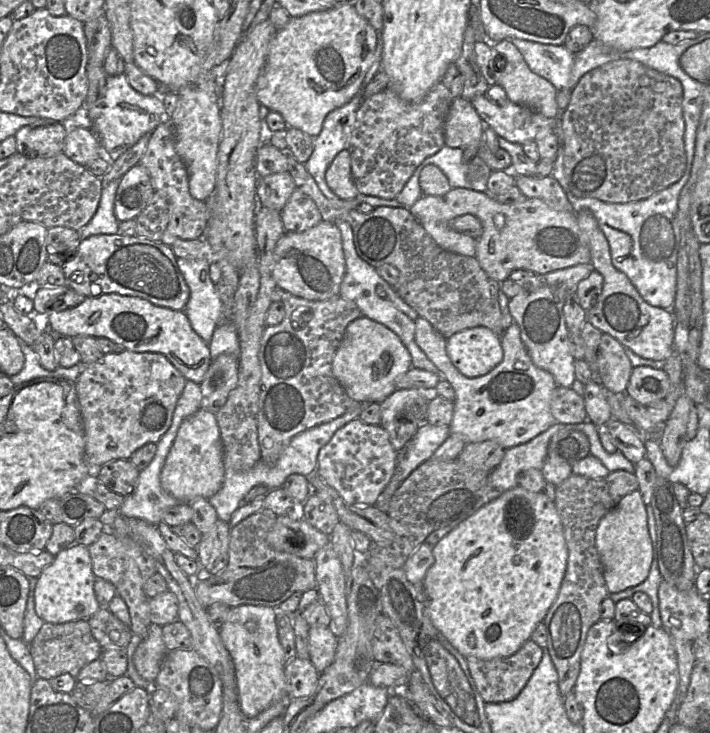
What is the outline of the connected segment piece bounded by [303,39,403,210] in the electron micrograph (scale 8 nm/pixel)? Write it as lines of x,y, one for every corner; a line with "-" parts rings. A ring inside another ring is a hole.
379,39
375,52
375,60
364,77
362,83
362,91
356,94
347,104
343,105
342,107
334,109
326,116
323,122
321,132
319,133
318,136
314,138
313,152
309,160
305,164
303,164
307,172
315,180
318,188
323,193
323,195
333,204
333,206
339,209
346,209
346,210
356,209
357,206
361,203
368,203
373,208
385,207
385,206
403,208
403,205
399,203
397,199
386,200
379,197
362,195
360,193
354,199
342,200
338,198
330,190
325,180
325,173
328,167
330,166
330,164
332,163
332,161
334,160
334,158
336,157
336,155
343,150
347,150
347,148
349,147
349,141
356,121
357,111
359,110
359,108
361,107
362,103
365,100
365,97
363,95
363,89
366,85
368,85
372,81
372,79
378,73
378,71
381,70
381,55
382,55
382,42
381,39

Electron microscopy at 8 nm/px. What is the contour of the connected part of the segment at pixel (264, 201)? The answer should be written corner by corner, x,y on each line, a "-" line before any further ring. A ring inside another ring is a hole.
289,172
259,177
256,188
258,205
281,212
295,187

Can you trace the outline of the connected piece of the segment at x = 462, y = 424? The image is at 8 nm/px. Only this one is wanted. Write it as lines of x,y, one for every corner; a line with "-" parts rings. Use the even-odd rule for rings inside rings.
426,319
415,320
415,341
426,356
439,369
442,379
447,380
455,391
454,414
449,429
452,435
463,439
467,444
492,440
508,449
524,444
556,424
551,413
551,397
557,384
553,376
534,365
524,346
519,326
514,322
501,337
503,360
488,374
468,378
452,364
446,352
446,338
442,336

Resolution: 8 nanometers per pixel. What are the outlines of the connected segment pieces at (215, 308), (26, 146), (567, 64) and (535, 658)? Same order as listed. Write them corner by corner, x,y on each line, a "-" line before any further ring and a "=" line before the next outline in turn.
176,258
176,261
190,290
189,300
183,311
193,330
209,344
214,330
221,323
223,313
223,303
210,278
210,263
206,259
=
39,118
16,132
16,152
30,158
49,158
63,153
68,129
69,126
61,122
=
518,38
505,40
510,40
515,45
533,73
549,81
557,91
572,90
571,69
574,62
574,54
565,48
564,45
542,44
=
527,640
518,651
508,657
482,660
474,656
465,657
470,674
485,703
511,701
522,691
533,671
538,666
543,649
532,640

